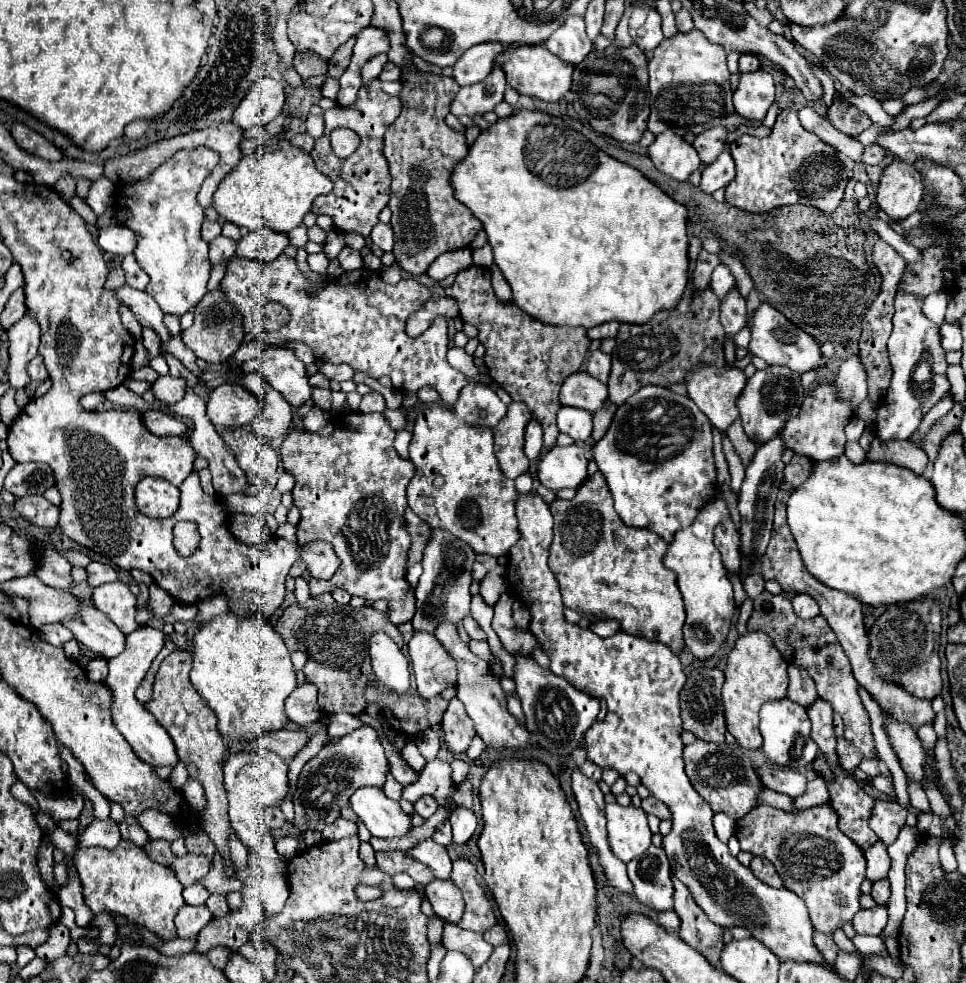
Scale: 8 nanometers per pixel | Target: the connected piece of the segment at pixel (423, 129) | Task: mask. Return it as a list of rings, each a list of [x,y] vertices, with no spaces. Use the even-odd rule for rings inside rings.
[[[411,62],[401,66],[401,82],[403,90],[399,94],[399,100],[403,102],[403,110],[399,118],[385,132],[383,154],[387,158],[391,174],[391,196],[387,206],[391,208],[393,214],[391,228],[395,234],[395,248],[393,248],[395,262],[401,266],[401,270],[415,276],[415,274],[425,274],[429,264],[443,252],[467,248],[475,238],[475,234],[481,230],[481,222],[471,214],[469,208],[465,208],[455,200],[451,188],[451,168],[461,158],[465,158],[469,150],[463,132],[457,132],[445,124],[445,114],[449,112],[451,100],[459,90],[459,84],[451,76],[419,72],[411,66]]]

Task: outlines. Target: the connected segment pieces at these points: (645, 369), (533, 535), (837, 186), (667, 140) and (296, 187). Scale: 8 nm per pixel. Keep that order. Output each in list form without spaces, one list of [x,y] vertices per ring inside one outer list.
[[[709,286],[703,290],[693,290],[687,314],[681,314],[679,310],[667,310],[655,314],[651,322],[645,322],[645,326],[621,324],[615,338],[617,346],[611,354],[613,368],[607,384],[609,400],[619,406],[647,384],[683,384],[687,372],[697,364],[715,364],[719,368],[725,366],[723,334],[725,330],[719,322],[719,298],[711,294]]]
[[[525,494],[517,500],[517,518],[519,518],[519,542],[509,550],[509,564],[507,564],[507,580],[509,580],[509,592],[513,596],[519,596],[523,604],[529,606],[531,612],[531,626],[529,630],[541,644],[543,652],[551,660],[551,672],[557,676],[563,676],[567,682],[571,682],[575,688],[589,692],[591,696],[605,698],[607,702],[607,718],[603,722],[595,722],[587,734],[585,734],[585,748],[587,756],[601,768],[615,768],[619,774],[635,772],[641,778],[641,784],[651,790],[651,794],[667,804],[671,810],[671,832],[663,838],[663,850],[671,862],[673,874],[691,890],[691,896],[701,906],[701,910],[709,916],[711,922],[715,922],[721,928],[731,926],[743,926],[751,932],[753,938],[757,938],[761,944],[771,948],[773,954],[777,954],[779,962],[795,960],[795,962],[815,962],[815,964],[827,964],[825,958],[819,954],[819,950],[813,944],[813,926],[807,914],[807,906],[803,900],[799,900],[791,890],[787,888],[771,888],[757,880],[747,866],[743,866],[737,858],[733,858],[727,850],[727,846],[715,836],[713,830],[713,810],[707,806],[703,798],[695,792],[691,786],[685,768],[683,768],[683,742],[681,742],[681,718],[679,718],[679,692],[685,684],[683,666],[677,654],[673,654],[665,644],[651,642],[645,638],[635,638],[625,632],[617,632],[611,638],[599,638],[589,628],[573,626],[565,622],[563,616],[563,600],[559,594],[557,578],[553,576],[549,568],[549,546],[553,540],[553,516],[549,506],[543,502],[537,494]]]
[[[791,108],[781,110],[767,138],[745,134],[733,142],[731,156],[735,160],[737,174],[725,188],[725,200],[739,210],[769,212],[785,204],[801,202],[823,212],[833,212],[847,186],[847,176],[835,156],[835,148],[807,132],[799,122],[797,112]]]
[[[671,130],[659,134],[647,150],[655,168],[673,180],[687,180],[701,166],[695,148]]]
[[[295,146],[277,148],[273,152],[257,150],[251,156],[243,156],[219,182],[213,194],[213,208],[225,222],[233,222],[247,232],[271,228],[285,234],[303,222],[317,196],[329,194],[331,190],[331,180],[315,168],[313,158],[307,152]]]

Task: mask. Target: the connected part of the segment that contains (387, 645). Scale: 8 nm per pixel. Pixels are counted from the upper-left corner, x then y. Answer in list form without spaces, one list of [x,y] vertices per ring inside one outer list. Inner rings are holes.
[[[375,634],[371,638],[371,662],[373,672],[395,692],[409,690],[409,662],[399,646],[387,634]]]

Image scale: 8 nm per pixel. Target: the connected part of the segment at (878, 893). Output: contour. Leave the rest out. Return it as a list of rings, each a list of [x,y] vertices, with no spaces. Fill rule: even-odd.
[[[877,880],[877,882],[873,882],[873,888],[871,888],[871,896],[873,896],[873,900],[875,900],[875,904],[879,906],[879,904],[887,904],[887,900],[889,900],[889,880]]]

